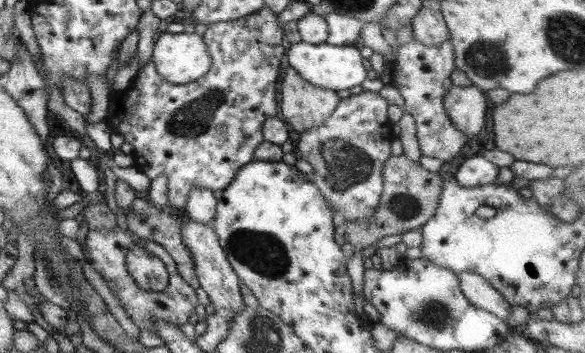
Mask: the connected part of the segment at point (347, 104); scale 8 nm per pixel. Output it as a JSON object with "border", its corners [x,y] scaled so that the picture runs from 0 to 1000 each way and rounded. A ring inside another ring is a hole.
{"border":[[[619,258],[581,280],[564,334],[530,371],[503,385],[503,428],[509,448],[523,450],[535,470],[532,513],[547,535],[566,592],[586,603],[591,623],[631,620],[638,615],[643,581],[655,541],[653,484],[660,453],[670,439],[667,408],[674,399],[672,363],[662,320],[665,295],[644,261]]]}

